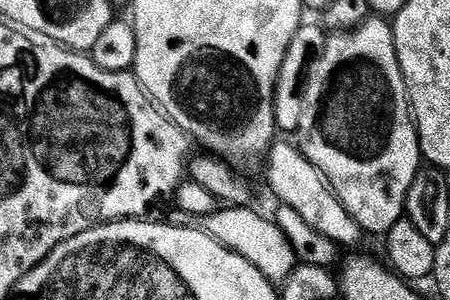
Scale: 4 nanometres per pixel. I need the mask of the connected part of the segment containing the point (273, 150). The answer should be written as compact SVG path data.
M282 139L276 140L269 150L270 157L271 166L267 169L267 181L271 184L279 205L293 207L309 227L321 236L327 236L340 247L355 245L365 237L364 230L360 229L358 223L349 215L349 211L345 211L345 207L339 202L322 173L317 167L313 167L313 163L309 163L298 144L290 145Z

